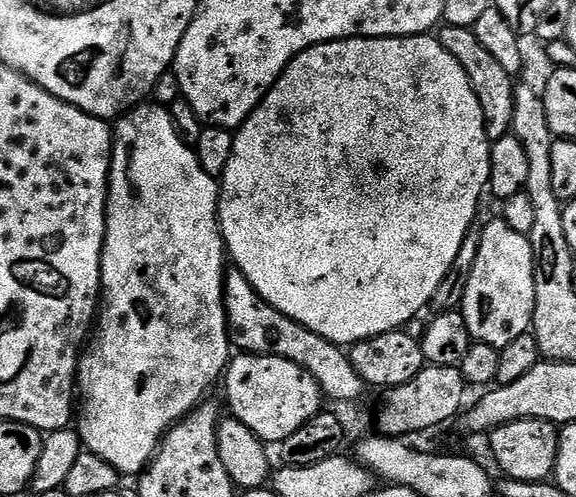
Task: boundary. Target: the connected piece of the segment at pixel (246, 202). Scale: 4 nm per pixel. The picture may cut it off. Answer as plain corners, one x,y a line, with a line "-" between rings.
414,34
411,38
342,38
339,42
325,42
319,46
308,48
302,54
297,54
286,65
286,70
276,80
276,84
266,93
264,100
255,108
247,122
239,126
234,134
232,144
232,160
228,160
228,168
224,168
220,179
220,193
218,195
218,225
222,227
222,239
226,242
226,252
229,261
252,284
252,288
258,293
259,298
264,299
272,308
276,308
284,316
288,316
293,322
299,322
304,328
316,332
324,340
335,342
337,346
349,348
355,342
362,342
366,338
375,338
384,332
403,329
418,313
429,307
436,288
440,288
440,280
448,276
448,268
452,268
452,260
460,252
460,244
464,244
464,236
475,225
474,217
478,214
478,201
488,190
490,181
490,148
491,141
486,137
486,125
484,124
484,112
480,108
480,100
476,100
476,92
472,92
472,84
460,68
460,64
438,43
437,37
430,34

